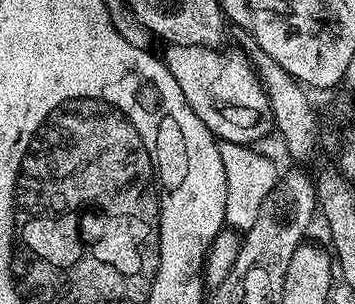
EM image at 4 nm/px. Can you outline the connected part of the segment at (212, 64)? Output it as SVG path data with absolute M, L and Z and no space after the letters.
M172 47L166 48L165 62L173 73L173 81L181 85L181 93L185 93L185 101L205 121L207 128L215 134L215 138L227 145L255 145L273 131L270 101L250 61L238 49L223 51L210 47Z

